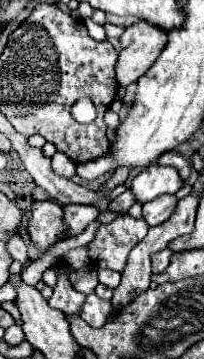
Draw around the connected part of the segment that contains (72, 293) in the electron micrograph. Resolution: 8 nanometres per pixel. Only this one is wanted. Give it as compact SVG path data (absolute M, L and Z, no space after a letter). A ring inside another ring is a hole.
M60 268L60 270L56 270L56 274L58 274L58 284L54 286L54 294L52 294L52 298L48 300L48 304L50 304L52 308L62 310L66 316L78 316L80 310L82 310L82 304L84 304L84 300L86 300L86 294L78 294L78 292L72 288L72 284L70 284L70 280L68 280L70 270Z

